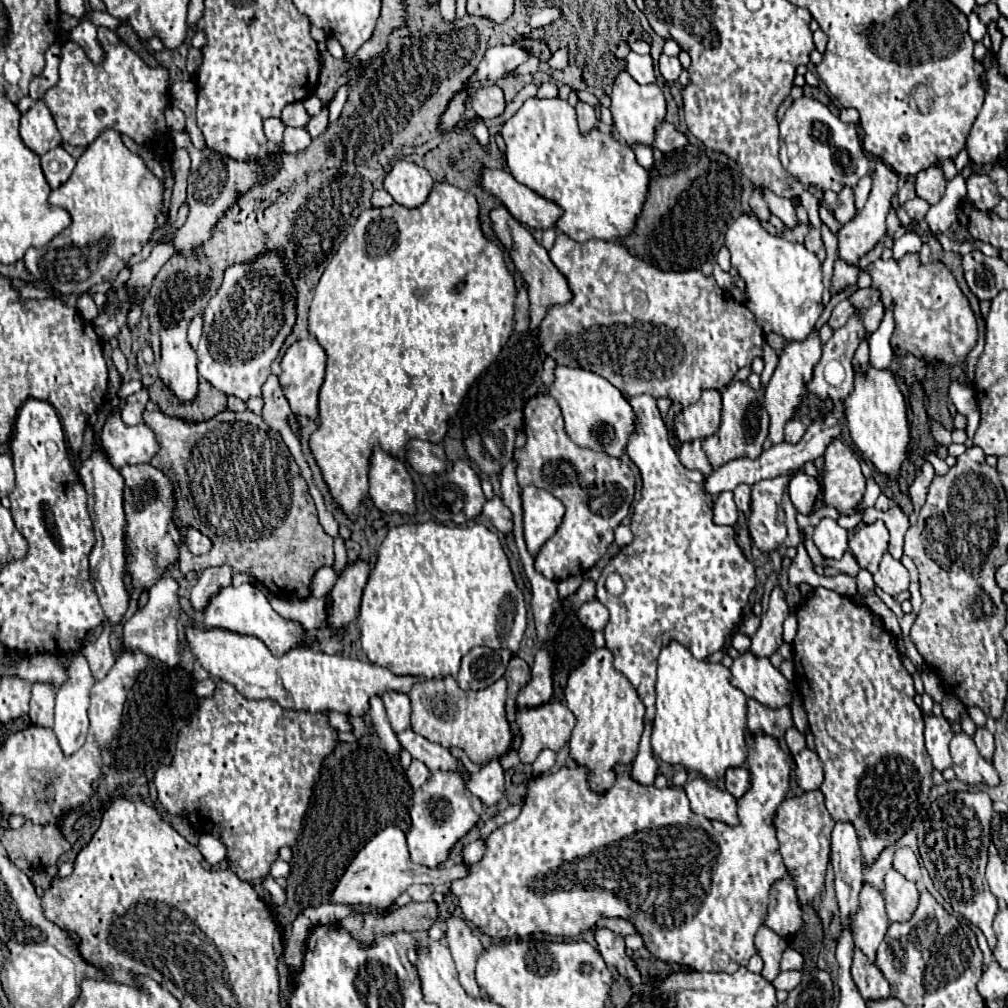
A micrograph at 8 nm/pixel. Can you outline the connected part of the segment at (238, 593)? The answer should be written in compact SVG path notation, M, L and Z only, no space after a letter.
M241 584L237 588L229 586L229 588L223 588L217 596L213 596L209 606L203 612L203 626L205 628L215 626L215 628L233 630L239 634L257 636L265 642L265 646L269 646L269 650L273 650L273 654L285 654L293 646L297 646L301 642L301 630L303 630L299 622L279 616L271 608L265 592L255 584Z

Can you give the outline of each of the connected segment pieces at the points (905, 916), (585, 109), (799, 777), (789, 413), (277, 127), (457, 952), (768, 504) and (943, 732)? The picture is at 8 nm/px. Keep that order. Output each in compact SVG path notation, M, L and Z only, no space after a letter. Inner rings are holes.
M889 870L885 876L885 890L883 890L887 916L891 922L907 922L913 916L913 910L919 902L919 890L915 882L907 880L897 870Z
M579 102L575 106L575 110L577 110L577 122L579 122L581 134L587 134L589 130L593 130L593 128L599 126L599 120L597 120L597 114L595 114L593 106L589 106L585 102Z
M805 748L801 754L795 756L795 782L801 790L817 790L823 782L823 764L815 752Z
M813 328L813 334L809 334L809 338L801 340L801 342L787 342L785 348L781 350L779 364L763 392L763 404L771 418L769 434L763 444L764 449L783 442L783 426L787 420L791 420L797 414L797 408L801 404L801 394L805 390L805 382L809 382L809 378L813 376L813 366L817 364L819 358L821 358L821 340L819 340L819 332L815 328Z
M267 118L265 120L265 136L271 144L279 144L283 140L283 130L285 130L285 124L281 122L281 118Z
M457 916L447 920L445 938L447 938L447 944L451 948L461 986L465 988L465 992L469 996L483 998L485 992L475 982L475 962L477 962L477 956L483 952L479 938L475 938L473 932L469 930L469 926L465 924L465 920L461 920Z
M795 472L777 476L773 480L761 480L751 486L751 514L749 532L755 546L761 552L771 552L787 538L785 514L781 508L781 496Z
M923 694L923 718L925 718L925 746L927 752L933 758L933 768L943 772L945 768L951 768L951 754L949 754L949 742L953 738L951 724L943 716L933 716L931 714L933 700L931 696Z

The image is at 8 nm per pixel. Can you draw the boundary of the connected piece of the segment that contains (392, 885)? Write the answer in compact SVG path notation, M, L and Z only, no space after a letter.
M389 826L381 830L373 840L367 842L367 846L353 858L349 864L349 870L341 876L341 882L337 882L331 902L355 908L377 908L387 910L411 884L441 884L441 876L435 876L441 872L423 868L419 864L413 864L409 858L405 834L397 826Z

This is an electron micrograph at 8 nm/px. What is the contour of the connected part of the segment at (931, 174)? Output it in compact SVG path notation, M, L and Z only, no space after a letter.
M931 166L931 168L925 168L917 174L917 180L915 180L915 188L917 188L917 196L927 200L929 204L937 204L941 200L941 196L945 194L945 176L943 176L943 170Z

